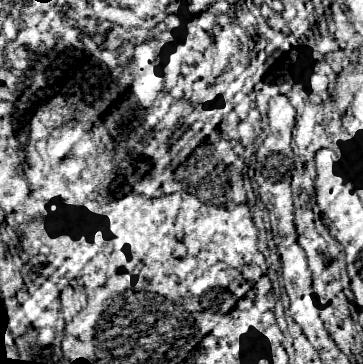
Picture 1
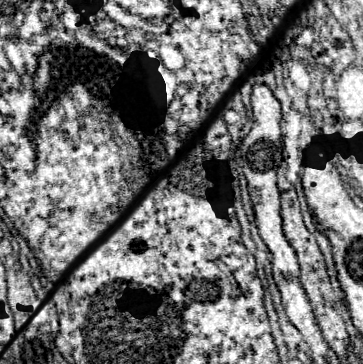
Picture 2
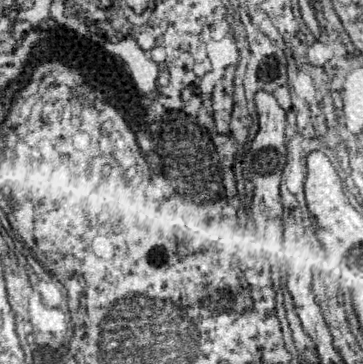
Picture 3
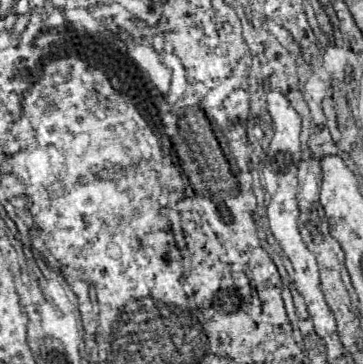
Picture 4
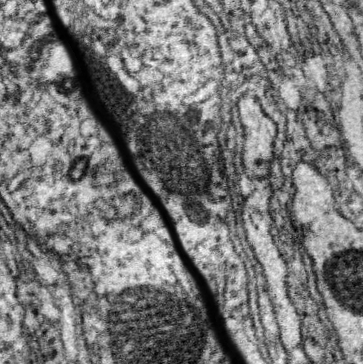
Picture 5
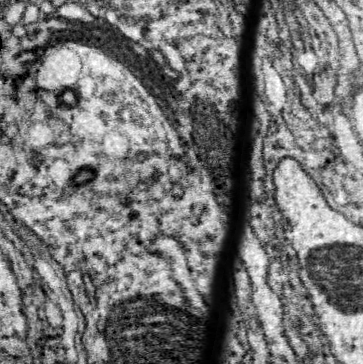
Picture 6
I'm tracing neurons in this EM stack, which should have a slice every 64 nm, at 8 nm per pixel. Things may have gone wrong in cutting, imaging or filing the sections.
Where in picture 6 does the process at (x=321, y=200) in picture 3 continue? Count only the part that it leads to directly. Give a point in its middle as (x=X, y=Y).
(x=341, y=267)

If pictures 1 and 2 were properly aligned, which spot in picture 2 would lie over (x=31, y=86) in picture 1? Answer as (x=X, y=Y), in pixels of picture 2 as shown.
(x=44, y=96)

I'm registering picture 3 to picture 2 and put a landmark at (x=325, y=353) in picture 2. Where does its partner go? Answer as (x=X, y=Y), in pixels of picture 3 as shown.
(x=336, y=359)

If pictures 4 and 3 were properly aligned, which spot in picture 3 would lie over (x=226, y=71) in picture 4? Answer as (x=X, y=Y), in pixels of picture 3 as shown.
(x=210, y=67)

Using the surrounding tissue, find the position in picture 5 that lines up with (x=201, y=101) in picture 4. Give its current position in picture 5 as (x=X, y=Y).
(x=172, y=107)

